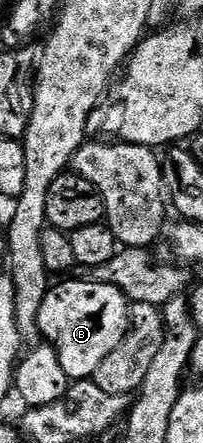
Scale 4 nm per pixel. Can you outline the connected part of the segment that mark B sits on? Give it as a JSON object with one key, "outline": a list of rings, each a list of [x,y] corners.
{"outline":[[[92,278],[54,282],[39,305],[36,330],[48,346],[57,350],[63,373],[71,381],[92,379],[103,357],[115,349],[125,336],[131,322],[131,301],[115,285],[94,283]]]}

